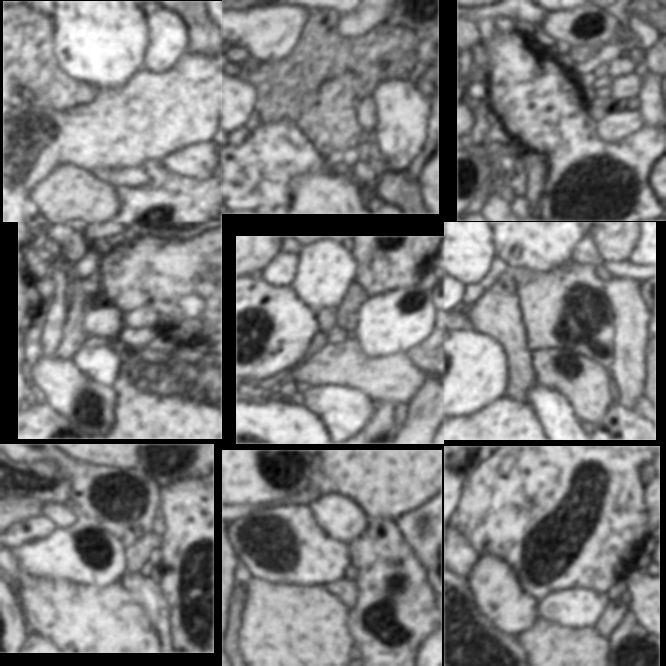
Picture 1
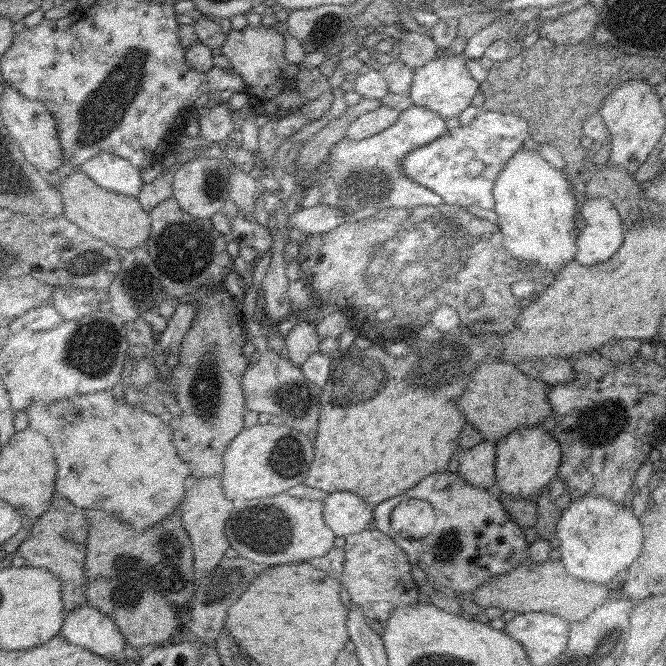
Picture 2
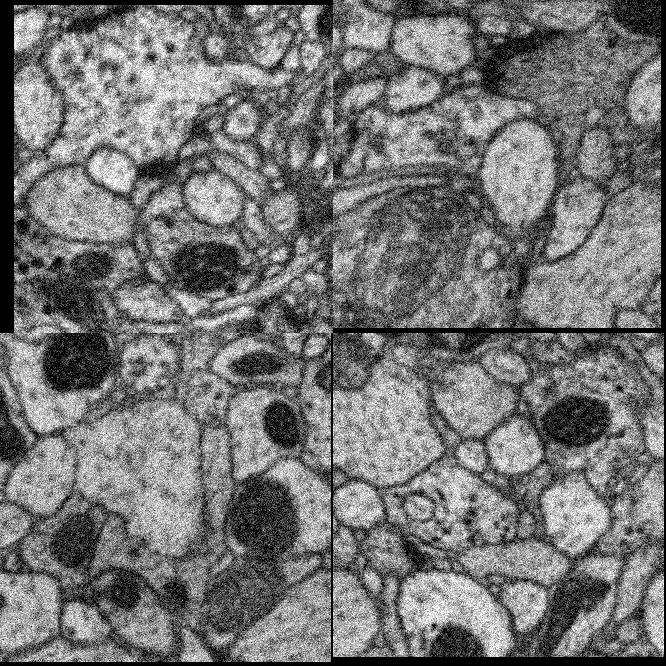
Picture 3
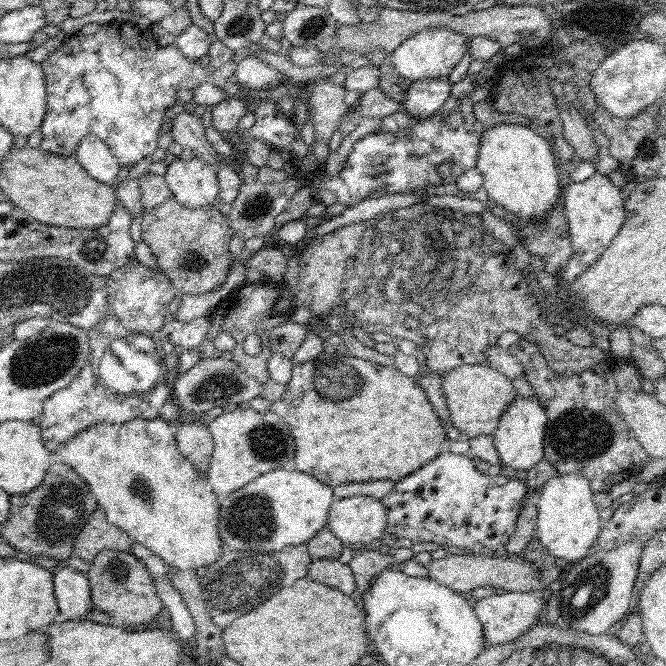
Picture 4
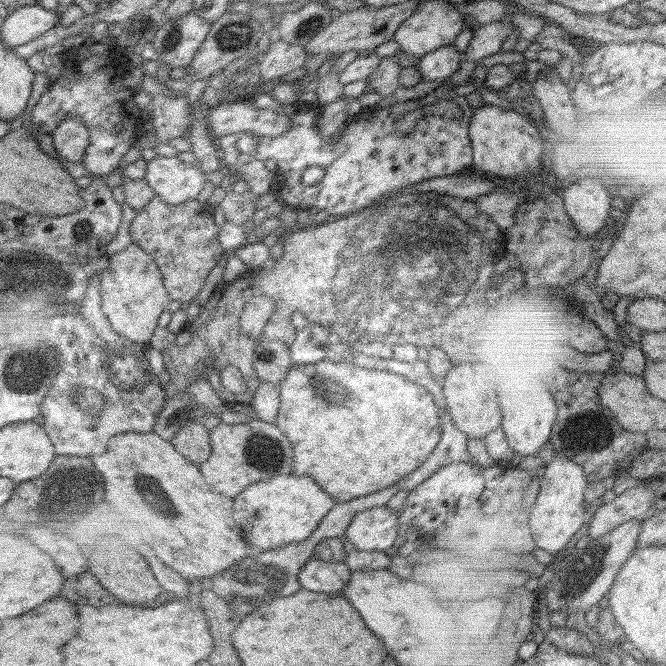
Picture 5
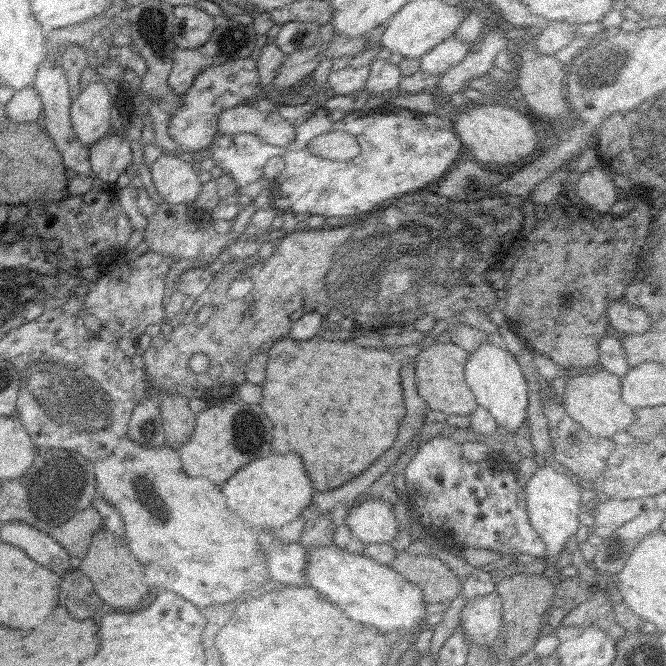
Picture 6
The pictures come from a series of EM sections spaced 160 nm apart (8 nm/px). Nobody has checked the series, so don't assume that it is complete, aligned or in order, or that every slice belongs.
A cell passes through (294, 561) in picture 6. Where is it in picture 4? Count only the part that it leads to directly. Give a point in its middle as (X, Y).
(334, 573)

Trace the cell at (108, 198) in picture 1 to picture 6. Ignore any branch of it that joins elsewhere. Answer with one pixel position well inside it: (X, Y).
(440, 377)

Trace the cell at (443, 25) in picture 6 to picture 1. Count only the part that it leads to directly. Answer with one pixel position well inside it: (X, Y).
(225, 102)

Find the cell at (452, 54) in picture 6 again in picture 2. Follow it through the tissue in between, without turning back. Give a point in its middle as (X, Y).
(365, 182)

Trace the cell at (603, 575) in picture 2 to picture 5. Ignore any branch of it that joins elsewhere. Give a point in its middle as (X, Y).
(558, 514)

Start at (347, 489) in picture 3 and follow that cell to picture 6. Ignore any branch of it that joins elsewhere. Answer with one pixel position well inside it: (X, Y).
(373, 521)

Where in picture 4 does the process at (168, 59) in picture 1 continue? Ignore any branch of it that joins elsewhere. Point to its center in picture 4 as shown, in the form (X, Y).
(595, 209)

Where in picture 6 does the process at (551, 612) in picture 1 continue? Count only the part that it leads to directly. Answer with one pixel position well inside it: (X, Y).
(91, 115)

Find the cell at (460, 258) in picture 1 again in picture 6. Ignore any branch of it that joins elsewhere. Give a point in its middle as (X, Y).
(4, 447)

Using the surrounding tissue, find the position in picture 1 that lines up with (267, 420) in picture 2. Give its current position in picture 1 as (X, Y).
(33, 407)

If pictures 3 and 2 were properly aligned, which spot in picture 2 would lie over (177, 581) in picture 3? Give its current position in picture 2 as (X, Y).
(168, 567)

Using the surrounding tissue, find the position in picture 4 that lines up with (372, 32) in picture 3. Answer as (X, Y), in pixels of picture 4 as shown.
(382, 57)

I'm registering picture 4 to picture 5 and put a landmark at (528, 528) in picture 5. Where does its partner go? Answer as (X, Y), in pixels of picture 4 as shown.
(531, 527)

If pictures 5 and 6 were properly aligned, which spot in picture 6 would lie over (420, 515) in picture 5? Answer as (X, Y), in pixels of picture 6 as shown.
(414, 504)

